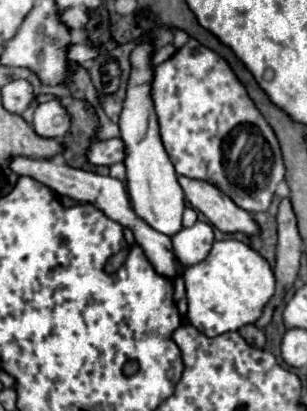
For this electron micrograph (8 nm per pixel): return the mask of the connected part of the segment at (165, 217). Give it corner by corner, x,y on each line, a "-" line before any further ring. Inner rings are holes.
138,44
130,54
134,70
128,80
126,100
120,114
120,138
126,144
126,158
124,158
126,188
136,216
142,218
154,230
174,236
182,228
182,212
184,212
182,188
176,180
174,166
168,154
164,152
164,146
158,136
158,122
150,100
150,80
152,80
150,54
152,48
148,44

